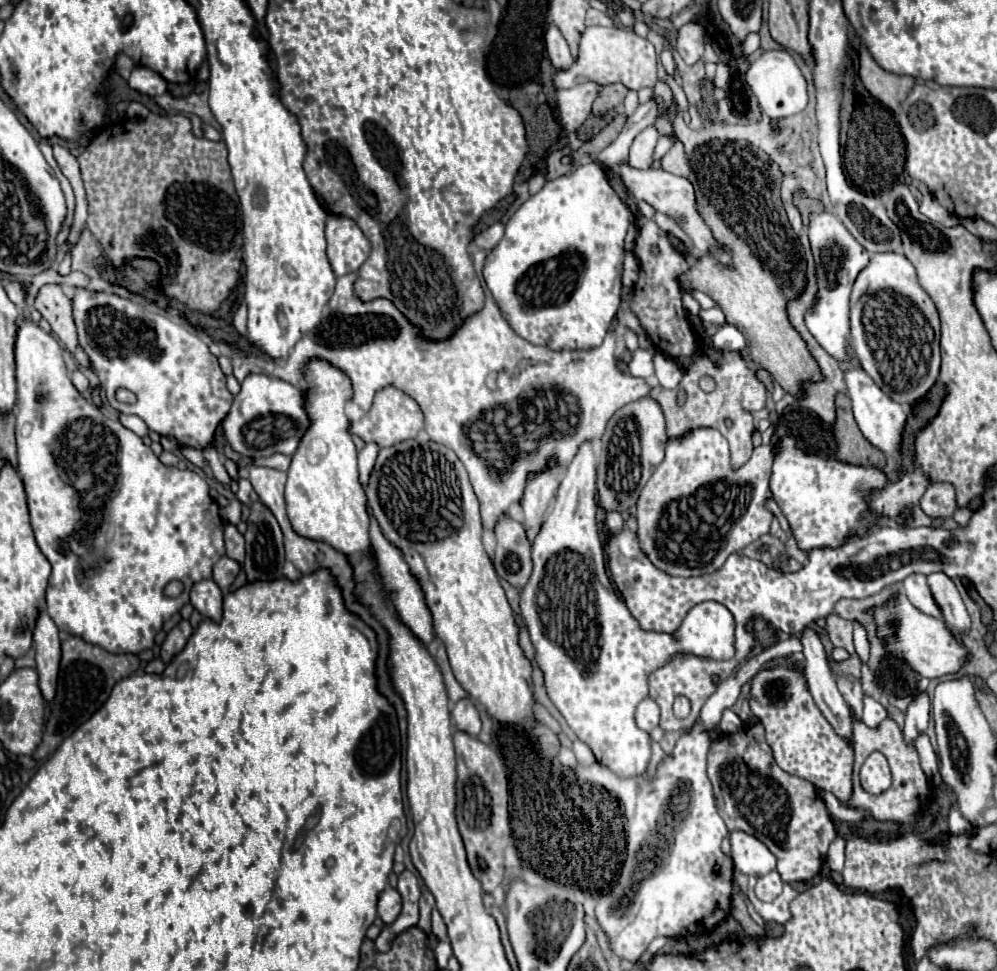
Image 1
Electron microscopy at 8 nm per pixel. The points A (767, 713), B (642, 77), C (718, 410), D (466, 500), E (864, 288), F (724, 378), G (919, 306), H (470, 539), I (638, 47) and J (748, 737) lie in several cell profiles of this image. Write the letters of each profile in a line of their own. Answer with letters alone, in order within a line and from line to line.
A
B I
C F
D H
E G
J

